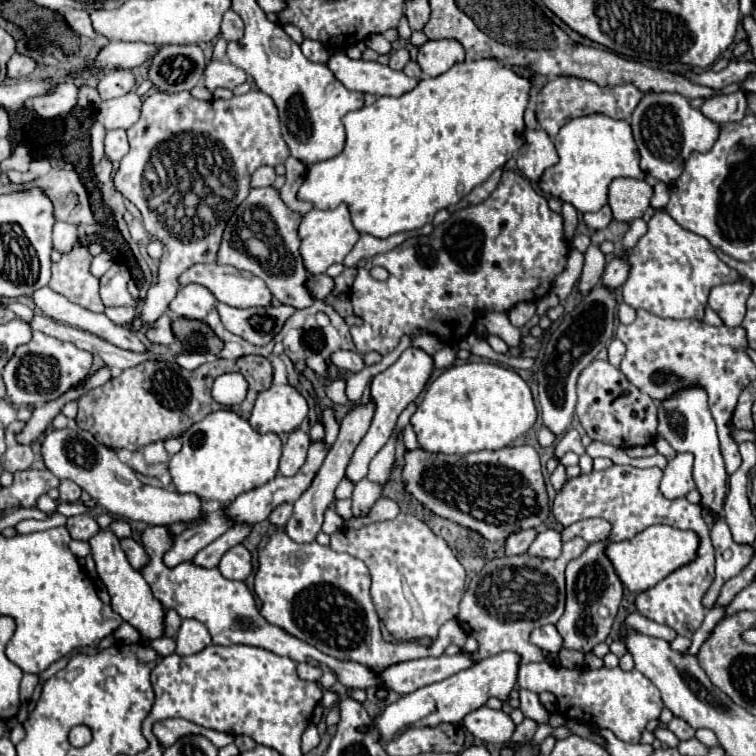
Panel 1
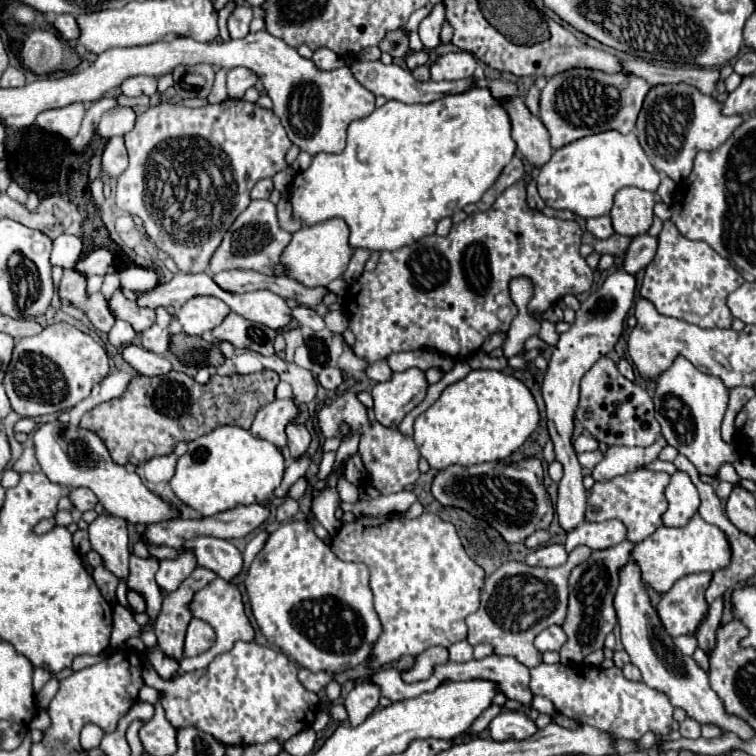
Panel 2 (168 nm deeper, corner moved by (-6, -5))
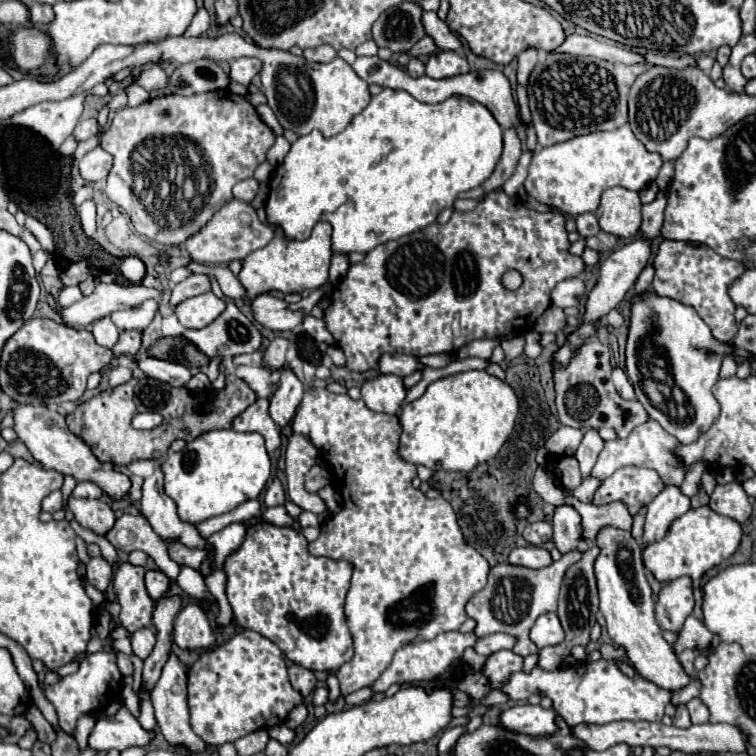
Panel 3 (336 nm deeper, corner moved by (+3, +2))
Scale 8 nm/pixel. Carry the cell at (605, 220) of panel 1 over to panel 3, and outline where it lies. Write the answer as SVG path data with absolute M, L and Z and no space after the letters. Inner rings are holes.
M589 212L579 214L579 216L575 218L575 222L577 222L577 232L579 232L581 238L595 236L595 234L601 230L601 228L599 228L599 222L597 222L597 218L595 218L595 214L589 214Z

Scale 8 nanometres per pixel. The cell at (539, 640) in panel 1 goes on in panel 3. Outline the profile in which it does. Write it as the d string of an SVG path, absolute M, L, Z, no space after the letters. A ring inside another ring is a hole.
M555 612L539 616L531 628L531 640L537 644L537 648L559 644L559 642L563 642L563 638L565 638L565 634L563 634L563 628L561 628Z

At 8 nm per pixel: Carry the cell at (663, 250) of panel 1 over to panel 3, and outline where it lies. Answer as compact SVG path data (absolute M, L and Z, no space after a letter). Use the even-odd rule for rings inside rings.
M663 240L653 260L653 268L655 268L655 278L651 286L657 296L673 298L685 306L695 308L699 318L711 328L713 336L719 342L729 342L735 336L737 332L737 324L733 318L735 304L731 302L727 288L735 278L739 278L745 272L743 264L719 256L705 244L693 246L681 240Z

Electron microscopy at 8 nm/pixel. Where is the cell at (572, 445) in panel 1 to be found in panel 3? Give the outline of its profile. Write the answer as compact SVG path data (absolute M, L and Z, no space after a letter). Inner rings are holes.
M587 430L581 444L579 444L579 448L577 448L577 452L575 452L575 458L579 460L583 478L587 478L591 474L591 468L595 466L601 448L603 448L603 440L599 438L597 430Z

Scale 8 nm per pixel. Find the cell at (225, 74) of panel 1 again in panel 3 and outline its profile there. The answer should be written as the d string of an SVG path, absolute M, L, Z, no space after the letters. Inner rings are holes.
M237 58L231 62L229 80L249 86L251 78L259 72L259 60L257 58Z

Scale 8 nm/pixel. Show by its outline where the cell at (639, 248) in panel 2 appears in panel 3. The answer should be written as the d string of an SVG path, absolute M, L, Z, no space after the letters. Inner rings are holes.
M663 192L657 194L657 198L651 204L643 206L643 224L639 228L641 236L647 240L653 240L661 234L661 226L663 226L663 210L665 210L667 198Z

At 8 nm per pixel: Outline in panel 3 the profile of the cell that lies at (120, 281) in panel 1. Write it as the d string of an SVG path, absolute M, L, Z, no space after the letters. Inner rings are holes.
M147 300L137 308L117 310L111 314L111 320L117 324L119 330L145 330L153 320L159 304L155 300Z

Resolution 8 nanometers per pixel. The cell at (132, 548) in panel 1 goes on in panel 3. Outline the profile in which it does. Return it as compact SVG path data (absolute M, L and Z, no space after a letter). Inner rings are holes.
M129 562L119 564L113 576L113 588L121 604L119 620L129 634L133 634L139 628L151 626L153 600L145 590L143 576L145 576L145 568L133 566Z

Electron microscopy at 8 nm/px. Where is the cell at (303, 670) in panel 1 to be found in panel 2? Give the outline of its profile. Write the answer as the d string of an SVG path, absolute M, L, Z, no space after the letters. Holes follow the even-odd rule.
M300 669L298 671L298 681L312 693L318 693L320 689L324 689L330 681L332 681L332 675L320 671L320 673L312 673L308 669Z

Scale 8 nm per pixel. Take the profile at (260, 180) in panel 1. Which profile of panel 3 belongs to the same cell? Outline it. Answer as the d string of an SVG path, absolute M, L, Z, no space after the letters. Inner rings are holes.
M247 178L233 186L233 196L239 200L245 200L245 202L251 202L255 198L257 190L259 190L259 182L255 178Z

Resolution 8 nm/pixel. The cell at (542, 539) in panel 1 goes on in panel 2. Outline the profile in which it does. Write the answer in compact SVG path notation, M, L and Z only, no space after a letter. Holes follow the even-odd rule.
M552 543L552 545L546 545L546 547L538 547L536 551L532 551L528 557L526 557L526 563L528 565L536 565L536 567L560 567L566 563L566 549L558 543Z

